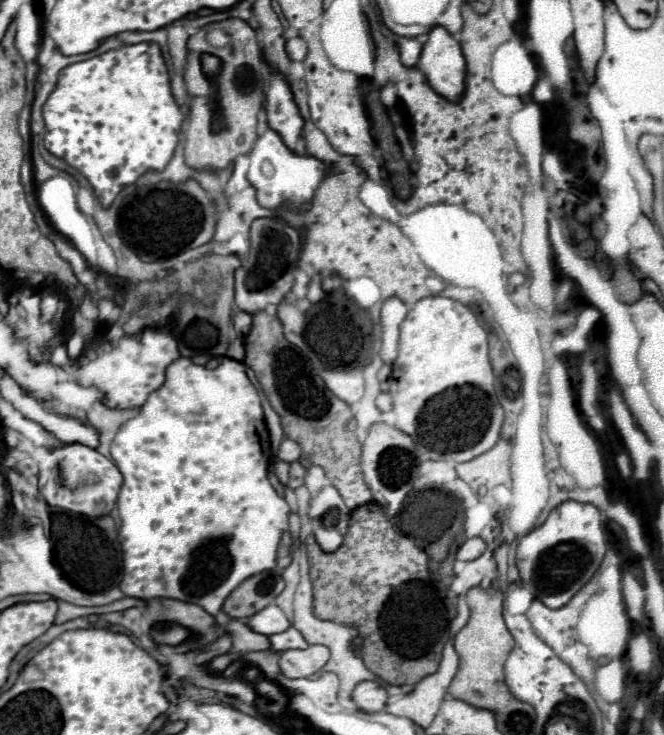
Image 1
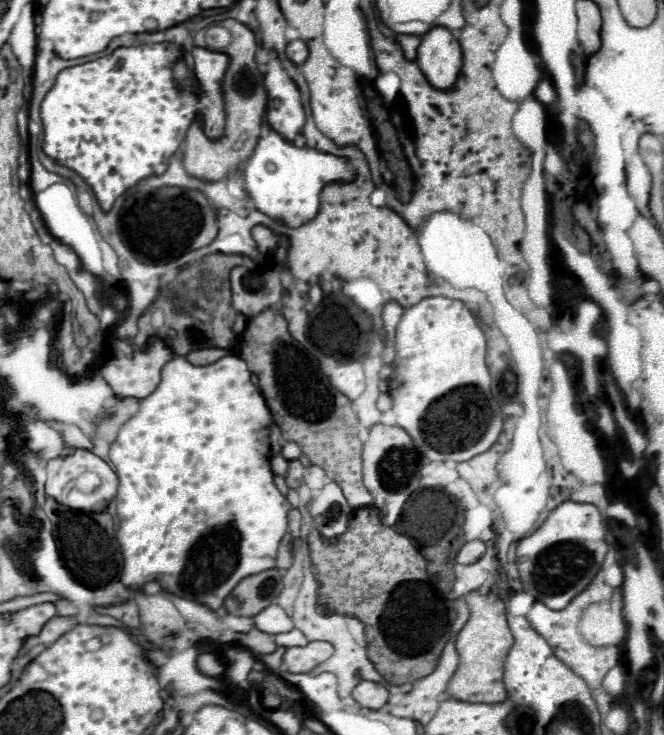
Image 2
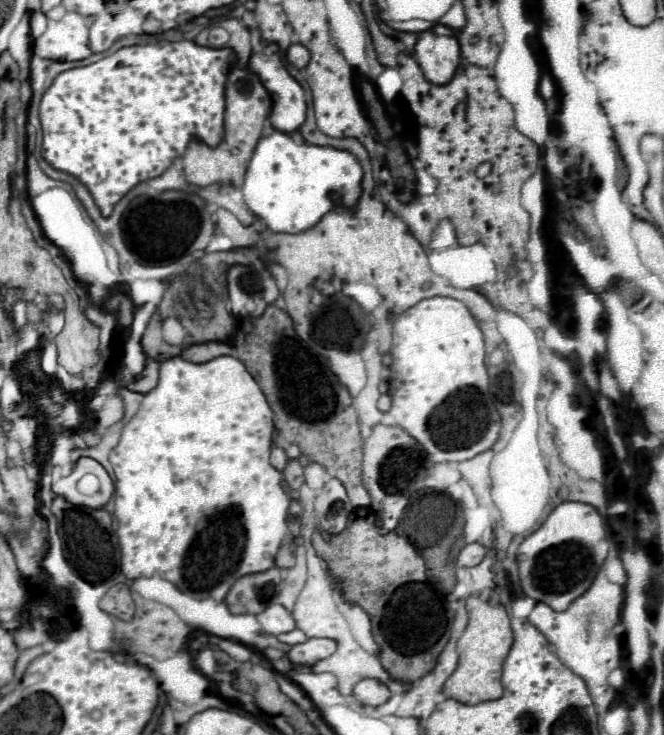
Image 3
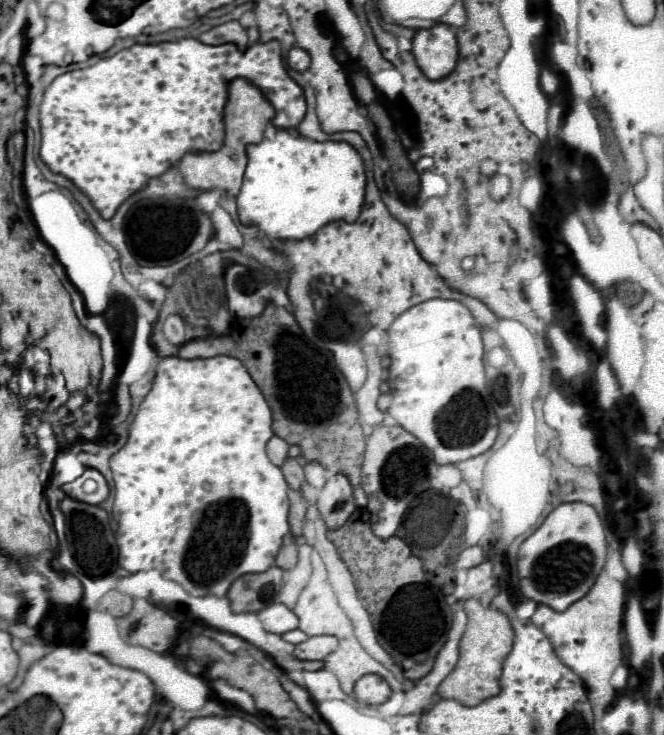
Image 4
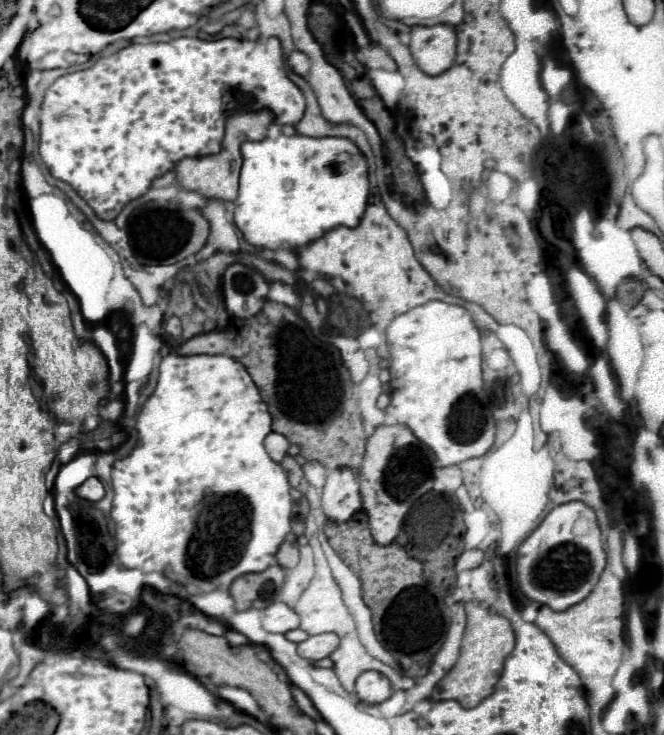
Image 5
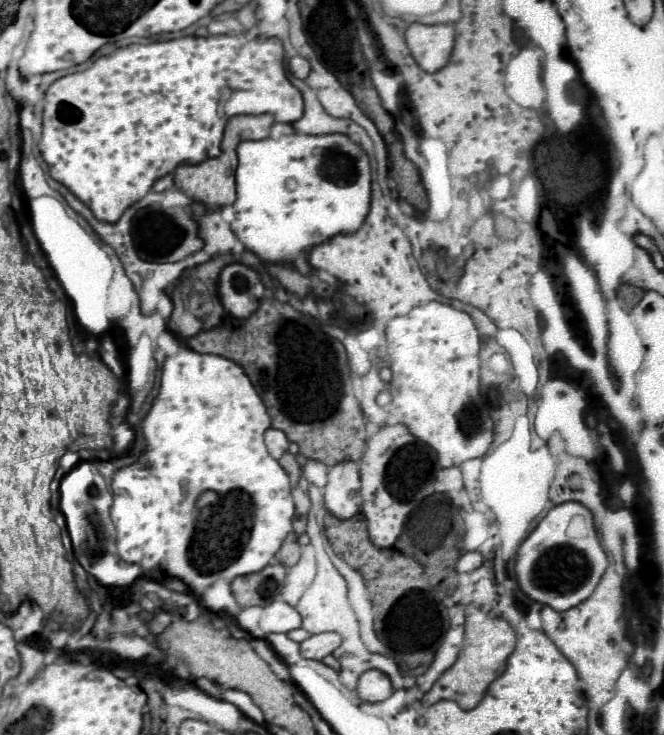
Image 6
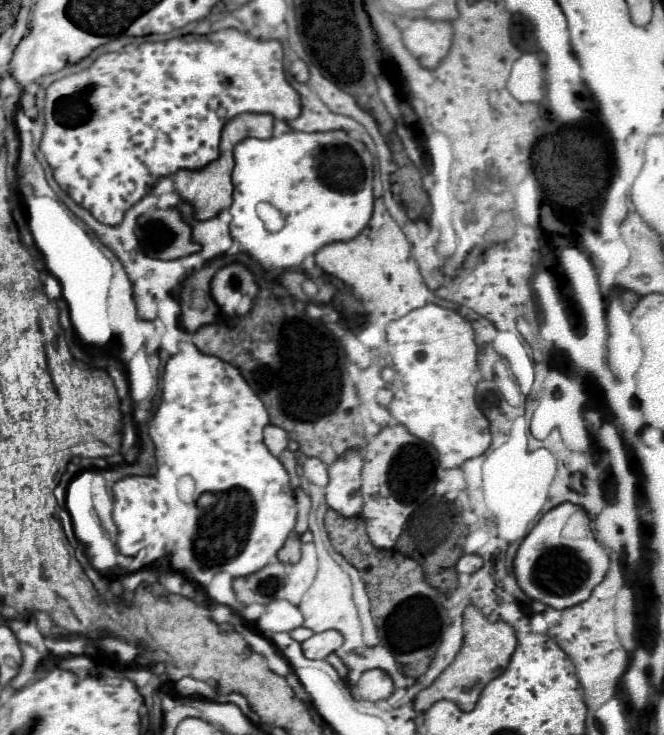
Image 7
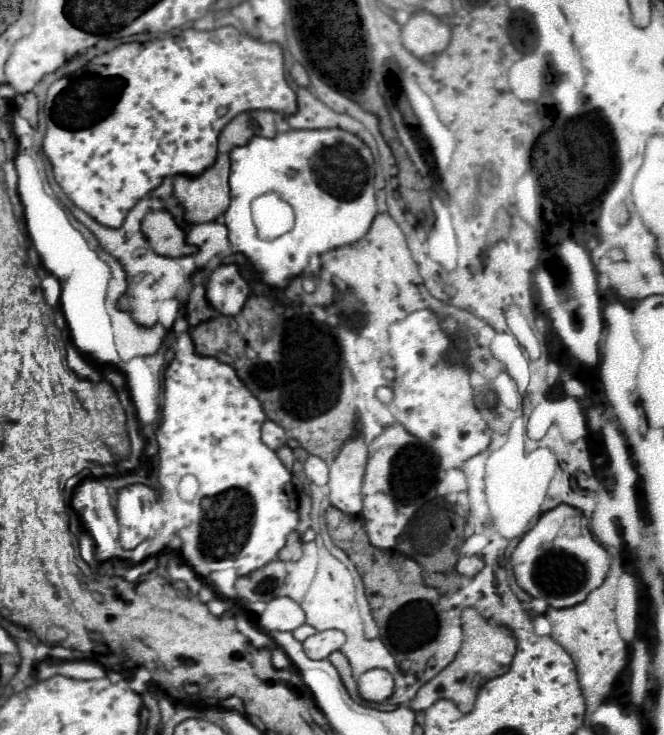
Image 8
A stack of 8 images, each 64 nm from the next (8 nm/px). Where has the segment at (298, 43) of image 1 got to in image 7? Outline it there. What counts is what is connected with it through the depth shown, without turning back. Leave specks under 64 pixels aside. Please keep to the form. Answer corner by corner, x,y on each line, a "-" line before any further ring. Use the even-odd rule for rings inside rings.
294,60
290,66
290,74
298,80
298,82
306,82
308,80
308,66
302,60

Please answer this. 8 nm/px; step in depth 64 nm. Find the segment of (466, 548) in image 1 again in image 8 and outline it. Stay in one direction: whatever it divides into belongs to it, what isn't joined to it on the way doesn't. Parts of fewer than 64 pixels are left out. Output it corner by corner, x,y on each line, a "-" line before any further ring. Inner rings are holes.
464,556
464,558
460,558
458,564
456,564
456,570
458,570
460,574
468,576
468,578
476,576
482,568
484,568
484,562
482,562
478,556

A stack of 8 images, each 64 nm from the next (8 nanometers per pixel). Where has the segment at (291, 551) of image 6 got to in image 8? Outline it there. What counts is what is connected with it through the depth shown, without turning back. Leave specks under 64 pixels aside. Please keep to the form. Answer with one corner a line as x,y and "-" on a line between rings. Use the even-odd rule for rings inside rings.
292,532
288,536
286,546
280,550
278,558
284,560
284,562
290,562
290,560
298,560
300,556
302,556
302,540
300,540
300,534
298,532

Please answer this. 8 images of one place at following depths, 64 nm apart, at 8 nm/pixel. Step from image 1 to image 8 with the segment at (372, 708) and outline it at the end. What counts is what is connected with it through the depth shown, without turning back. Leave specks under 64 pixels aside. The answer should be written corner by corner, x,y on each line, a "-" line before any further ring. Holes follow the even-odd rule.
382,668
368,670
358,678
358,690
360,690
360,696
368,702
384,702
394,692
392,674

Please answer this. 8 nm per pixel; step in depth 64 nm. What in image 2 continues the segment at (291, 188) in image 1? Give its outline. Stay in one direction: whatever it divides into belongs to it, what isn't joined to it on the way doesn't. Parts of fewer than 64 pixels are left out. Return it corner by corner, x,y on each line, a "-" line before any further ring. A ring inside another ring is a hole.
274,130
258,140
244,170
246,192
254,208
272,220
280,220
288,228
300,228
302,224
316,218
320,210
320,192
326,184
352,182
354,176
356,174
350,170
348,158
326,154
308,146
298,148

